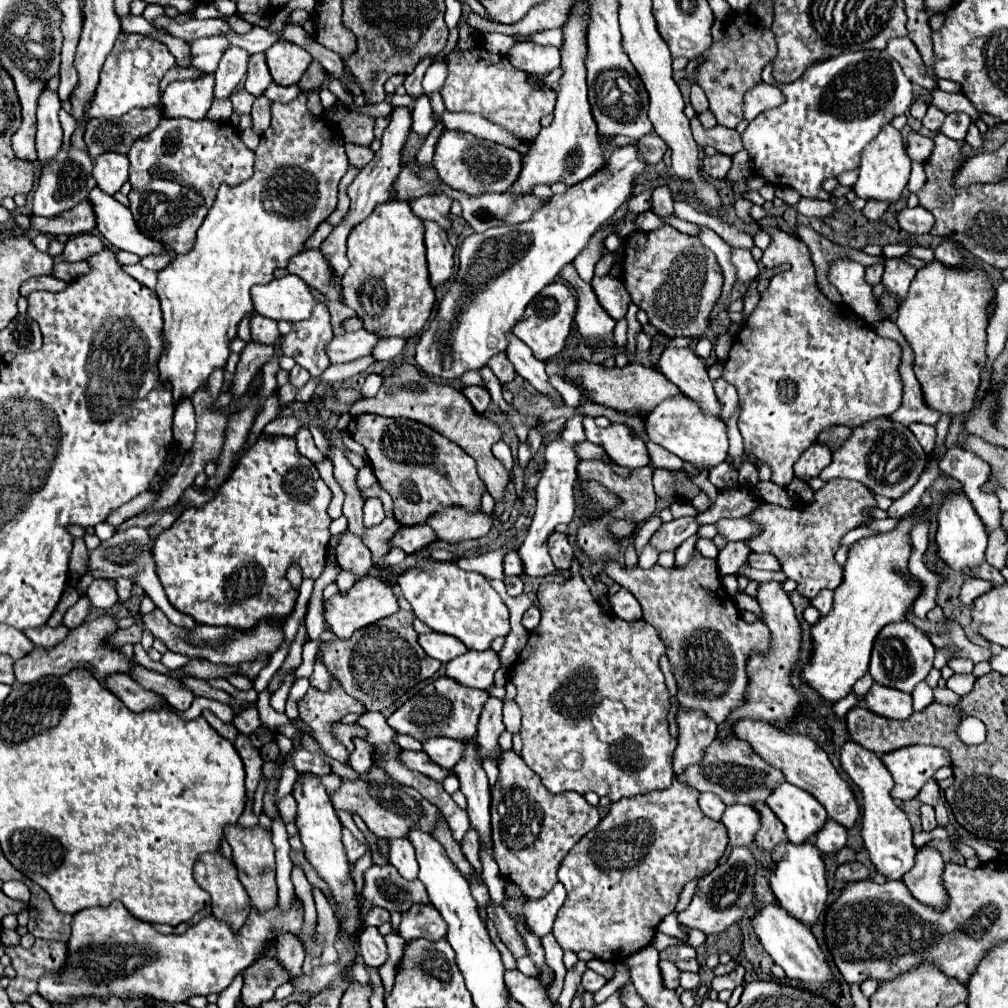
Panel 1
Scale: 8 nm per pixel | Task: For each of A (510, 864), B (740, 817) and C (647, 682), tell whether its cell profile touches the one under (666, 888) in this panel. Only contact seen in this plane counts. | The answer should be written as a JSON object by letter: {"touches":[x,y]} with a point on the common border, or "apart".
{"A":{"touches":[574,846]},"B":{"touches":[726,831]},"C":{"touches":[645,792]}}

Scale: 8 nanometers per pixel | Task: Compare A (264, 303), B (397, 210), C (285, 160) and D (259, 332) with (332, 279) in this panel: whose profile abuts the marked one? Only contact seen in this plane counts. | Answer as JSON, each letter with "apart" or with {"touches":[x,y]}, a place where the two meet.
{"A":{"touches":[300,277]},"B":{"touches":[342,290]},"C":{"touches":[291,257]},"D":"apart"}

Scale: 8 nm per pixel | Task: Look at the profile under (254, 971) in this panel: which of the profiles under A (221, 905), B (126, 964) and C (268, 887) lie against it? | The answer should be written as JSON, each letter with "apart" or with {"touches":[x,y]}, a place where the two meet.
{"A":"apart","B":{"touches":[257,959]},"C":"apart"}

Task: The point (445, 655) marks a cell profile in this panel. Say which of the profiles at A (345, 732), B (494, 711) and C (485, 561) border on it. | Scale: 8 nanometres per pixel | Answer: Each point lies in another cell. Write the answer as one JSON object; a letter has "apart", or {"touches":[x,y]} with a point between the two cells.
{"A":"apart","B":"apart","C":"apart"}

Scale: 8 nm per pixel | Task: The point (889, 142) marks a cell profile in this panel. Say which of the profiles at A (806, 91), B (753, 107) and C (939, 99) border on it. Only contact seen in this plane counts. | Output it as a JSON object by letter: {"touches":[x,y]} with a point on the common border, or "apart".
{"A":{"touches":[870,142]},"B":"apart","C":"apart"}

